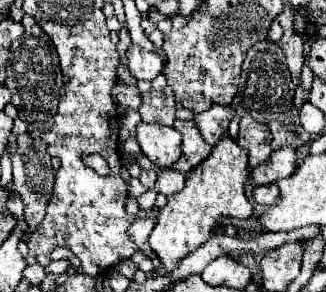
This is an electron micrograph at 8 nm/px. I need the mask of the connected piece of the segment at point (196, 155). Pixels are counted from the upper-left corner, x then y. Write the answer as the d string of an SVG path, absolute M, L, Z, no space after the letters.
M176 120L174 128L182 134L182 156L170 168L174 172L190 172L210 154L212 148L204 142L192 120Z

